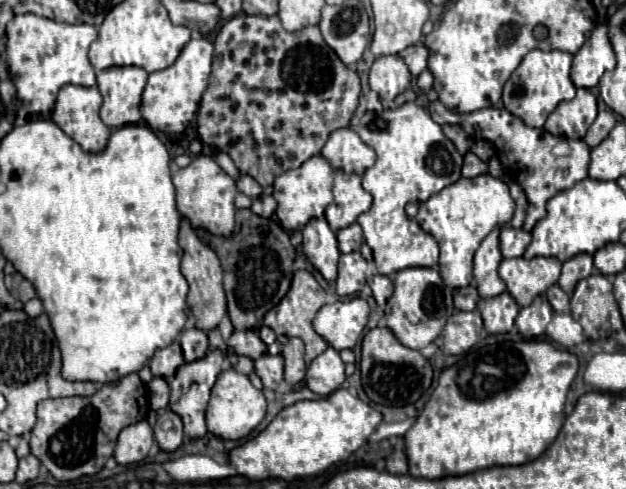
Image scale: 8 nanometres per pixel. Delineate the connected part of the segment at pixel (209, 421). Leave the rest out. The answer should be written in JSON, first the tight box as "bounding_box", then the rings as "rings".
{"bounding_box":[206,369,266,439],"rings":[[[226,369],[218,375],[216,385],[212,387],[210,403],[206,409],[206,427],[212,435],[222,439],[242,439],[248,437],[266,415],[266,399],[250,379],[236,369]]]}

